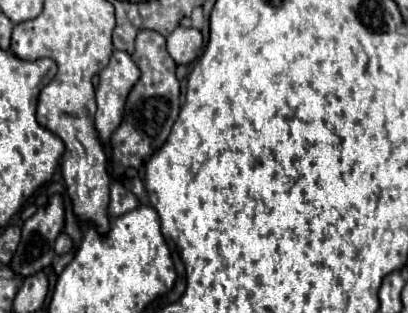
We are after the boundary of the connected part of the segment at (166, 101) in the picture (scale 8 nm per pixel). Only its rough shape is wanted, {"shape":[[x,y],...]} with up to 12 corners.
{"shape":[[136,36],[140,80],[112,134],[114,178],[168,138],[180,112],[166,38]]}

